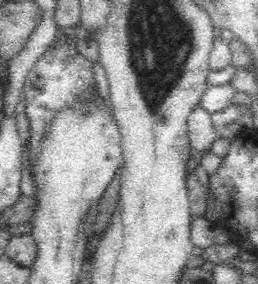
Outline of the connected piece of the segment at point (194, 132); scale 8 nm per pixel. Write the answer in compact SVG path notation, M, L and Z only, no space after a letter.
M198 106L189 116L189 139L193 152L198 156L199 152L208 152L212 143L219 137L219 131L215 128L211 114Z

